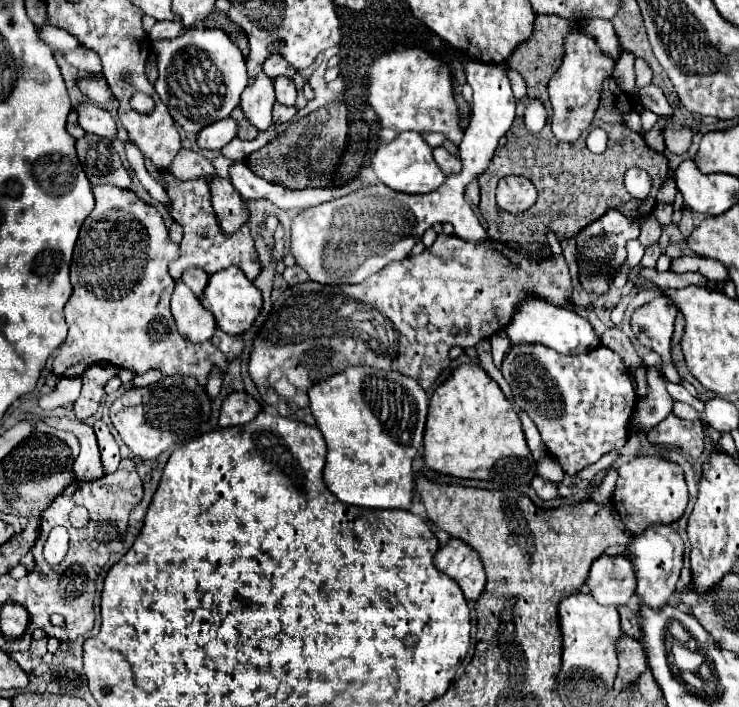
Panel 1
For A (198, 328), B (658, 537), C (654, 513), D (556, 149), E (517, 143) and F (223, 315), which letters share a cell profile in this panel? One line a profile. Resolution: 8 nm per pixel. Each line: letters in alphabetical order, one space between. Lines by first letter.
A
B
C
D E
F

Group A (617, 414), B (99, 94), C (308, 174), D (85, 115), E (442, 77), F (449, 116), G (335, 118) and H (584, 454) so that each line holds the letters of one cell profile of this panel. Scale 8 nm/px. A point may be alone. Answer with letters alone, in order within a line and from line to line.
A H
B
C G
D
E F

